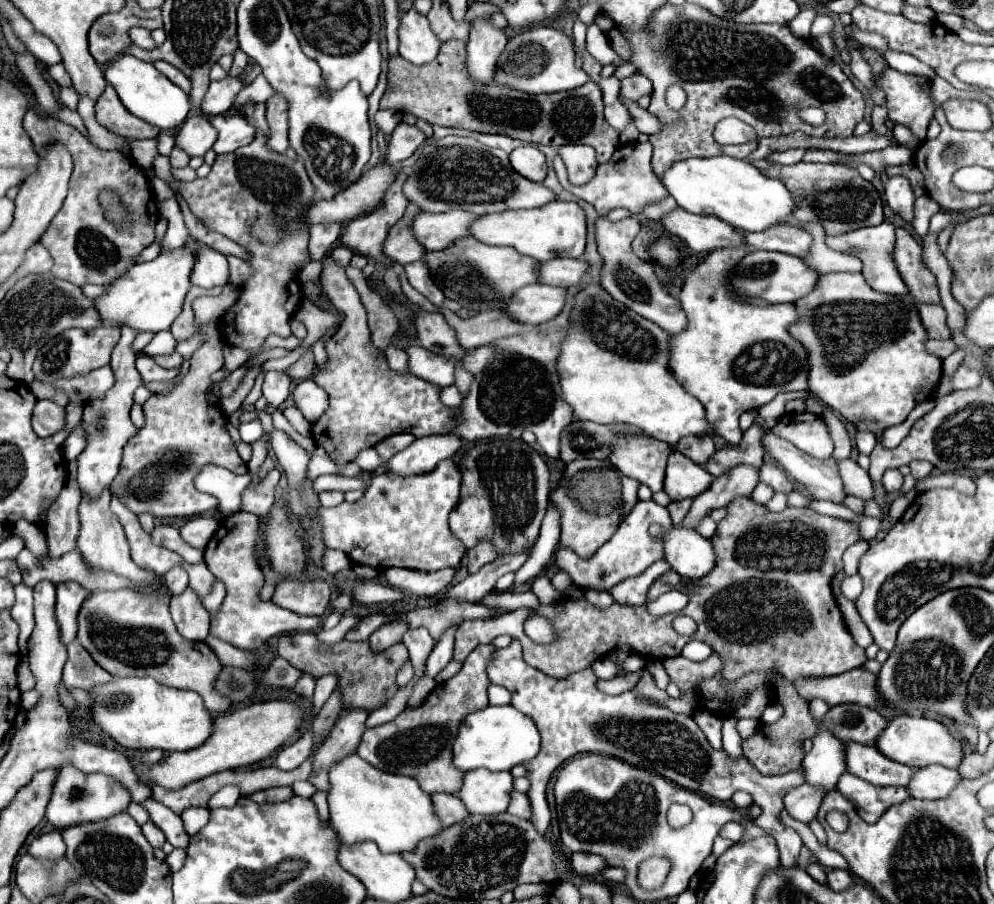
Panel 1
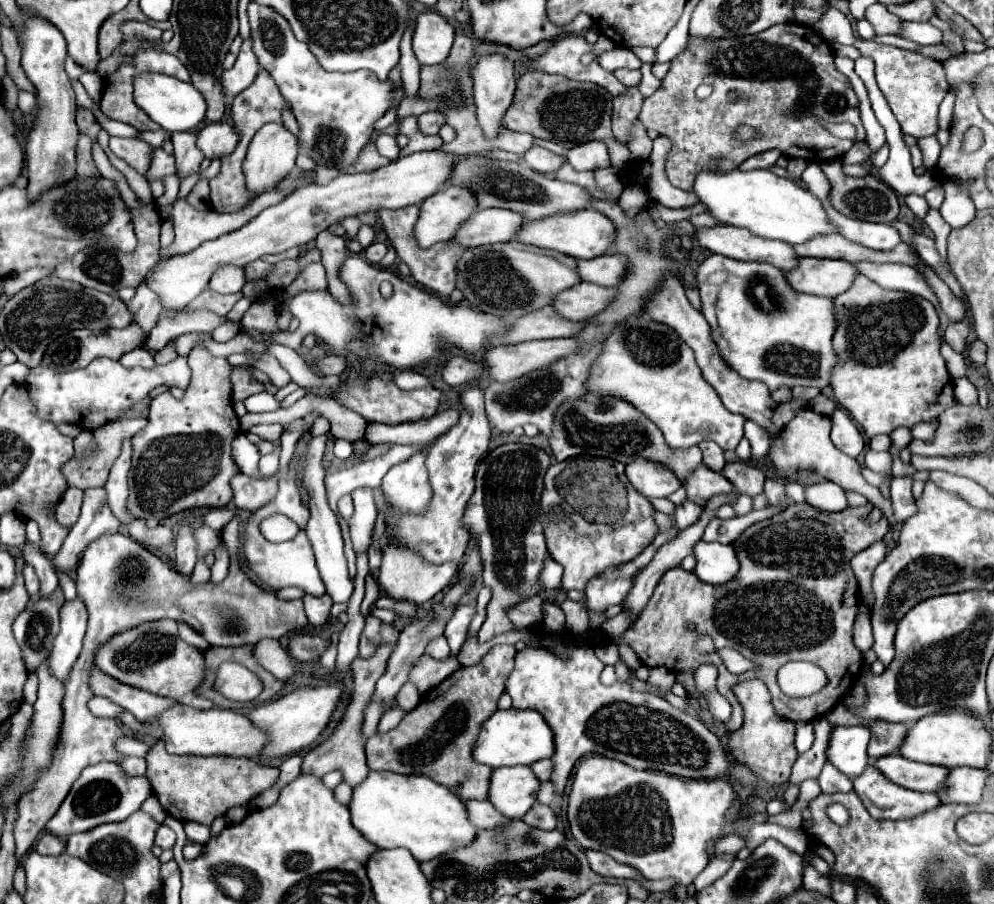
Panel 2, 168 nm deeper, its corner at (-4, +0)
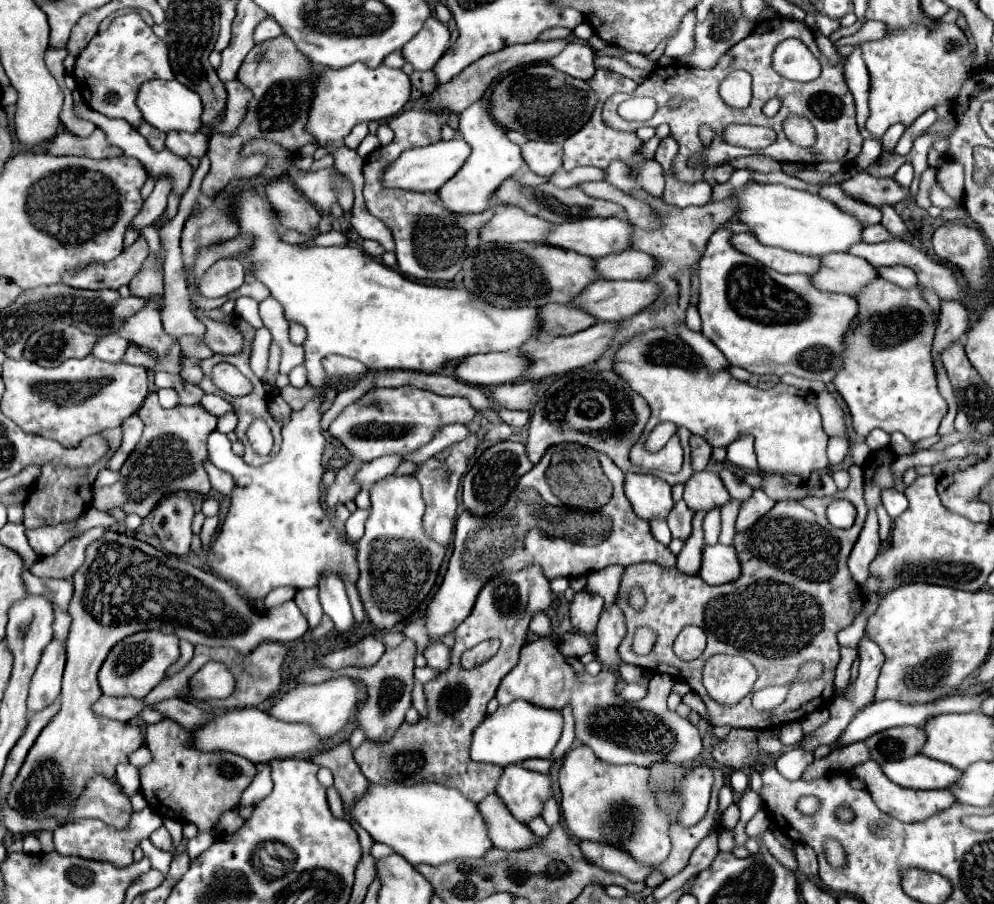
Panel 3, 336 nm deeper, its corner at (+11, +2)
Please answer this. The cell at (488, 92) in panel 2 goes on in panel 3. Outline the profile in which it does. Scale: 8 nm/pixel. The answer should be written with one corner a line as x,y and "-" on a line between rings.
486,97
478,99
476,103
472,103
460,113
458,131
464,137
464,141
472,147
472,153
466,159
464,167
448,183
444,183
444,187
440,187
436,195
440,195
440,201
444,203
444,209
448,213
454,213
454,215
482,213
490,207
494,189
522,167
524,161
520,157
520,147
514,145
506,137
506,131
492,119
490,103

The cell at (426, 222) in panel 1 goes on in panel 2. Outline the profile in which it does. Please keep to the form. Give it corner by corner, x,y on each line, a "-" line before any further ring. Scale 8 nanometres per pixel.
481,209
467,221
455,239
467,247
515,241
525,219
511,209

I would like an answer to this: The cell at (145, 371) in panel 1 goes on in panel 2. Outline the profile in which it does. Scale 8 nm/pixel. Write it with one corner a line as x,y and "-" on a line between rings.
139,347
139,349
125,353
119,361
121,361
123,367
151,367
151,365
155,365
153,353
147,351
145,347

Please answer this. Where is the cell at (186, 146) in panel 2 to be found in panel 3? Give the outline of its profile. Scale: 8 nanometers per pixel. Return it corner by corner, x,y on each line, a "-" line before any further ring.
158,177
156,179
156,187
154,187
152,195
144,201
140,213
132,219
134,229
140,231
140,227
144,227
144,225
152,225
166,211
166,197
172,189
170,183
172,183
170,177

